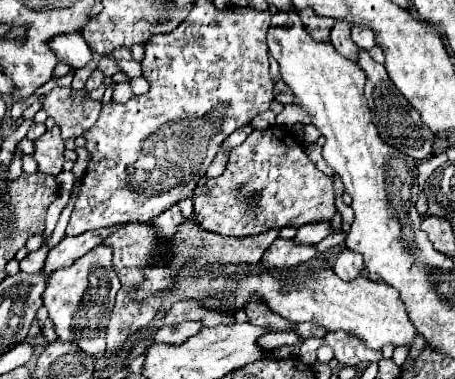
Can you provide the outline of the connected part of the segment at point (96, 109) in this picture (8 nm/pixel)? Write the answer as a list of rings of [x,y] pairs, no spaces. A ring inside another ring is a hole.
[[[55,88],[43,100],[43,110],[55,118],[63,140],[77,138],[87,132],[101,114],[101,102],[95,102],[89,93],[69,88]]]

